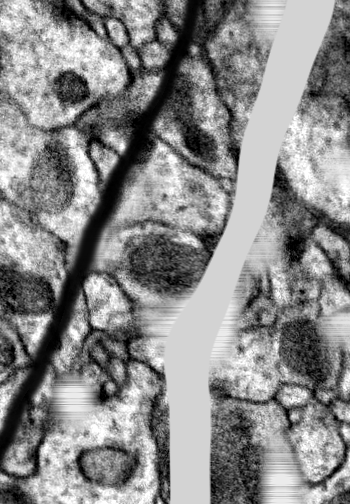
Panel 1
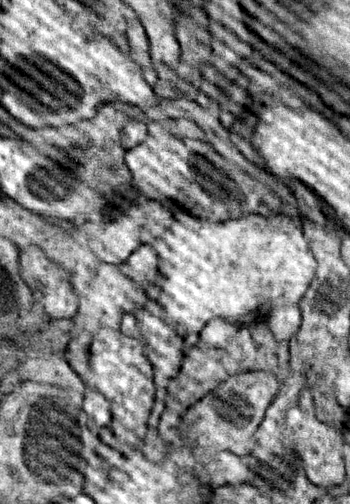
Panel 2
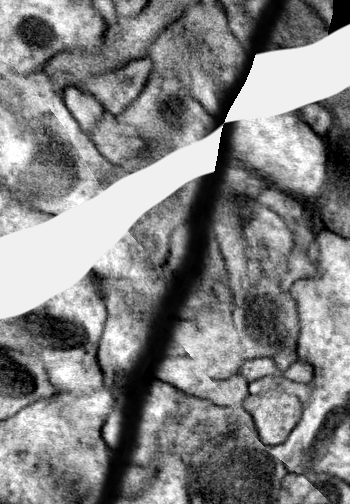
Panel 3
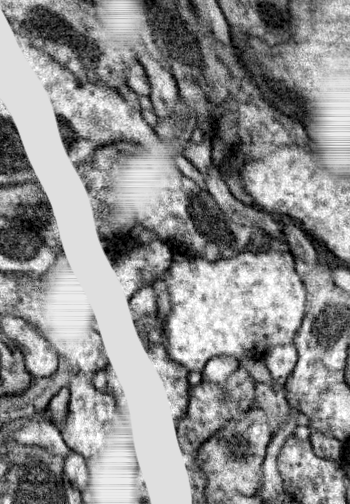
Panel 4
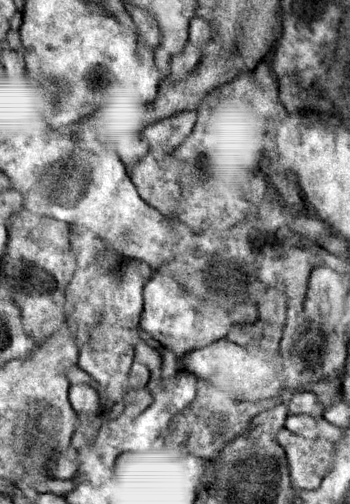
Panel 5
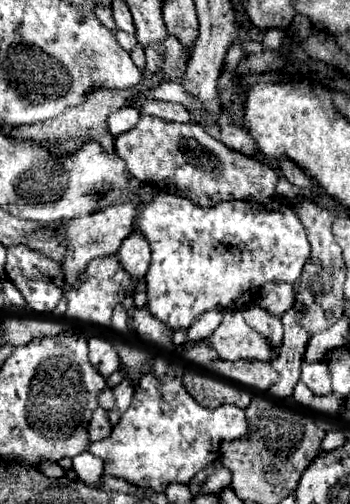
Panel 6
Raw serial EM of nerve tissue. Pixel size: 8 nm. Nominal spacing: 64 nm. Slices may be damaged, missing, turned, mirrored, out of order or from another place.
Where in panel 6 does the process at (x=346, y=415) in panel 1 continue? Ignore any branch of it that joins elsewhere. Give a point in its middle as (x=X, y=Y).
(x=347, y=372)

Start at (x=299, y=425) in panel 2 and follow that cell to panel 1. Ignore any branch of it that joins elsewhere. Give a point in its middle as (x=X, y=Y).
(x=317, y=443)

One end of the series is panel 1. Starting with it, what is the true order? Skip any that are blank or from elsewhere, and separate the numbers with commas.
1, 3, 5, 6, 2, 4

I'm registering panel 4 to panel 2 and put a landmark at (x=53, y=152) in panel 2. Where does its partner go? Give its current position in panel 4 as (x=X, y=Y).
(x=21, y=212)

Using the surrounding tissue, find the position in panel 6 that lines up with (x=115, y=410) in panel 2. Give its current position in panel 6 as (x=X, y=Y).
(x=121, y=359)

